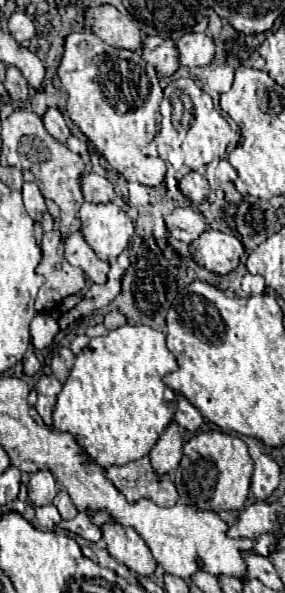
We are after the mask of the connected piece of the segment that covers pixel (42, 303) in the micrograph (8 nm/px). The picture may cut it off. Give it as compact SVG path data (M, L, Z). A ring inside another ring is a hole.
M48 231L42 239L42 263L36 267L44 275L44 285L40 287L35 299L38 313L50 313L58 304L68 297L76 295L86 285L86 275L80 267L72 267L64 257L64 243L60 231Z

